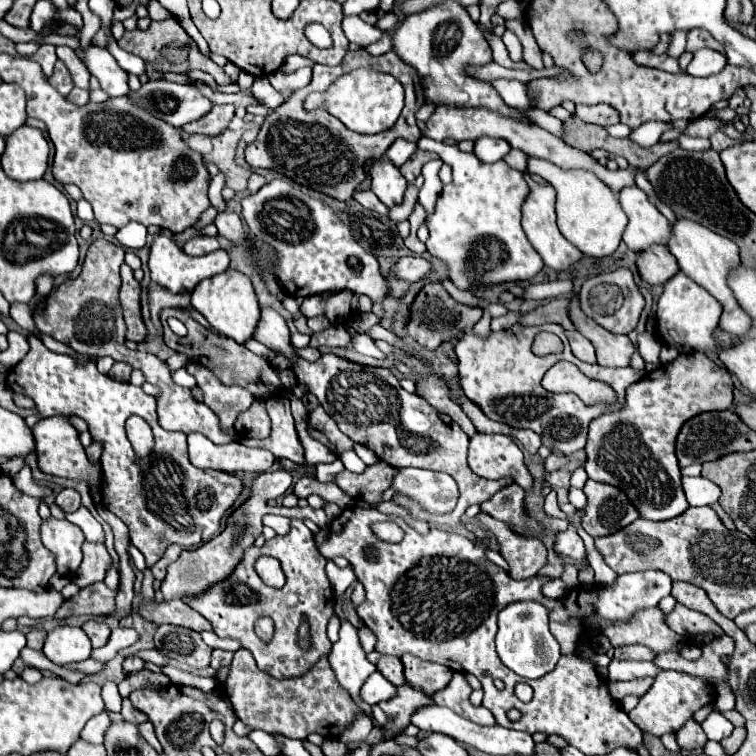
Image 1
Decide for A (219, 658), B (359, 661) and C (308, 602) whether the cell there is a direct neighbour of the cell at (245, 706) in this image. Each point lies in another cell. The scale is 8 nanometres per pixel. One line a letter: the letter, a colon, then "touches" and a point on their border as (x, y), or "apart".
A: touches (231, 660)
B: touches (343, 686)
C: touches (273, 676)

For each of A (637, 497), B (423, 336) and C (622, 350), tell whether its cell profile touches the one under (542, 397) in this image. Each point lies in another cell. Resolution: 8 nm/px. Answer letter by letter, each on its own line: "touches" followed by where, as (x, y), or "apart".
A: touches (626, 391)
B: touches (463, 335)
C: touches (611, 367)

